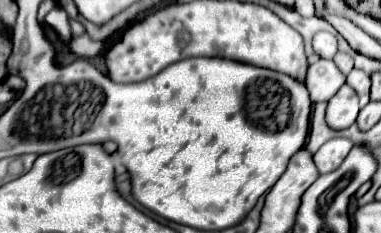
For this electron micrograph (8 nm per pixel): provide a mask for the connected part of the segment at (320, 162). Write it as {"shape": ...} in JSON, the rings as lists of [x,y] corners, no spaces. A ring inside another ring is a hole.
{"shape":[[[332,138],[326,144],[322,144],[322,148],[314,154],[314,164],[320,170],[320,174],[328,174],[334,168],[338,168],[352,150],[352,146],[354,144],[348,138]]]}

